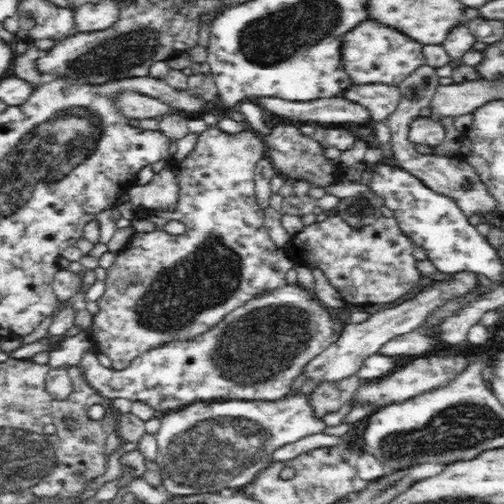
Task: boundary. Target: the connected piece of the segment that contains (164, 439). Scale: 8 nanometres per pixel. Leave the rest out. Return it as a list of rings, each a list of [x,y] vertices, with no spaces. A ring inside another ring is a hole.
[[[295,393],[274,402],[222,402],[222,404],[193,404],[182,410],[165,412],[161,426],[155,434],[157,440],[156,463],[160,465],[163,485],[172,495],[190,497],[205,493],[230,492],[250,484],[258,473],[270,464],[273,452],[285,444],[328,428],[328,423],[316,418],[308,406],[309,395]]]

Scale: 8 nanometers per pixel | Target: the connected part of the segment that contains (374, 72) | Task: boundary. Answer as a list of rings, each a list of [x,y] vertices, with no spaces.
[[[369,19],[345,35],[343,63],[346,71],[352,76],[353,85],[388,84],[396,86],[414,74],[414,70],[418,70],[418,67],[422,68],[428,64],[422,50],[424,46],[420,42],[402,33],[396,27]]]

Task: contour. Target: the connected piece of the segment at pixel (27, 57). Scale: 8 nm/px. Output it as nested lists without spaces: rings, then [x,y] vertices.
[[[29,41],[29,48],[24,55],[18,55],[14,64],[12,64],[12,72],[17,78],[28,82],[32,86],[33,91],[36,91],[40,86],[52,82],[53,76],[45,74],[38,69],[38,60],[48,56],[46,50],[39,50],[34,42]]]

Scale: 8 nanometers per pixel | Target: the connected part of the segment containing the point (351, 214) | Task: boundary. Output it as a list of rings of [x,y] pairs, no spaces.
[[[368,188],[356,196],[342,198],[334,208],[336,215],[346,219],[353,227],[370,225],[377,218],[382,217],[384,199]]]

